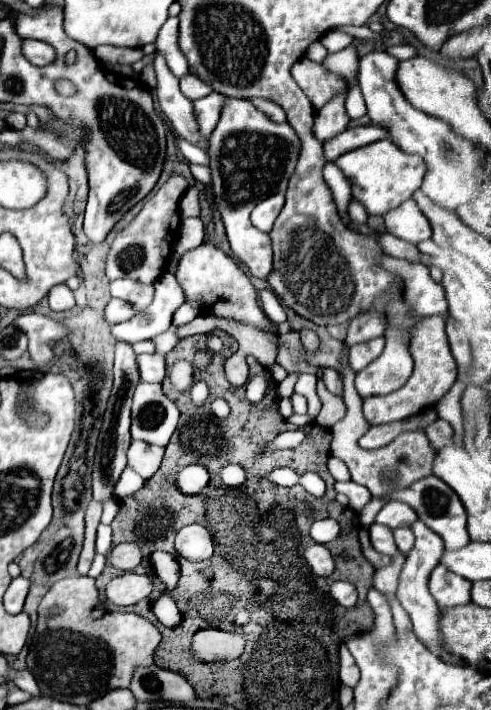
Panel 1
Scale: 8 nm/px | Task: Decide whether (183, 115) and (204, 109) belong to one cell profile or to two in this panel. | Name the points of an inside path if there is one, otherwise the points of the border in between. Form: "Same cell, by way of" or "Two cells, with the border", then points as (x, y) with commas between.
Two cells, with the border (193, 101), (193, 108), (195, 118), (198, 124), (199, 134), (203, 138), (208, 139)

